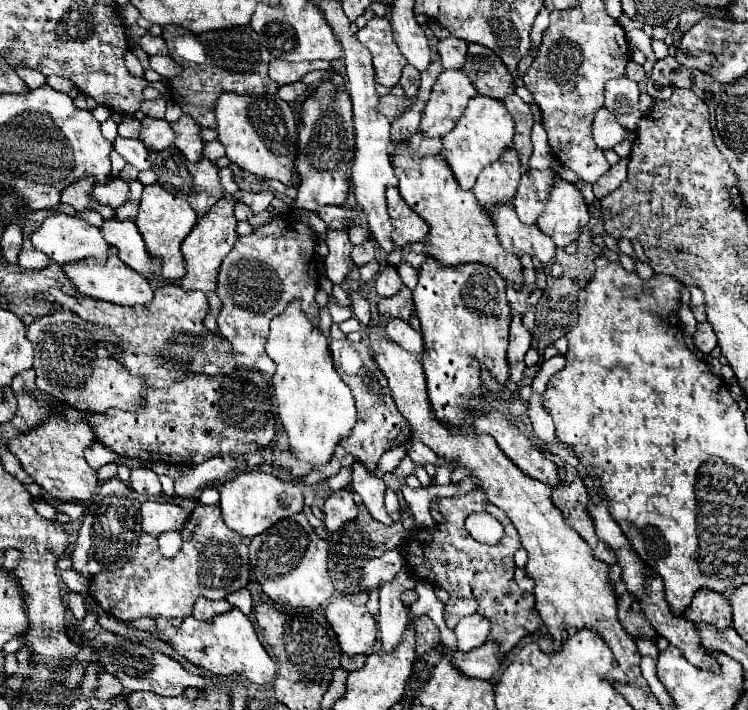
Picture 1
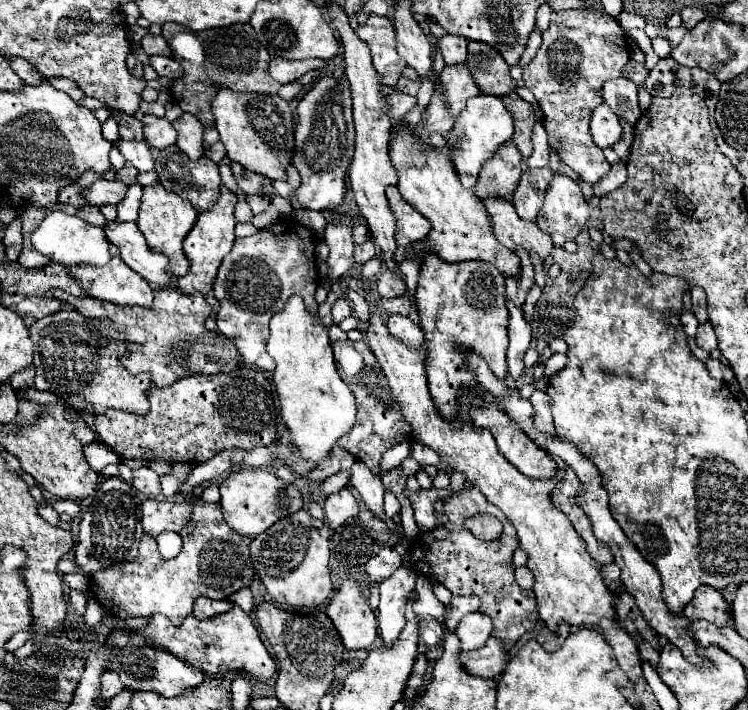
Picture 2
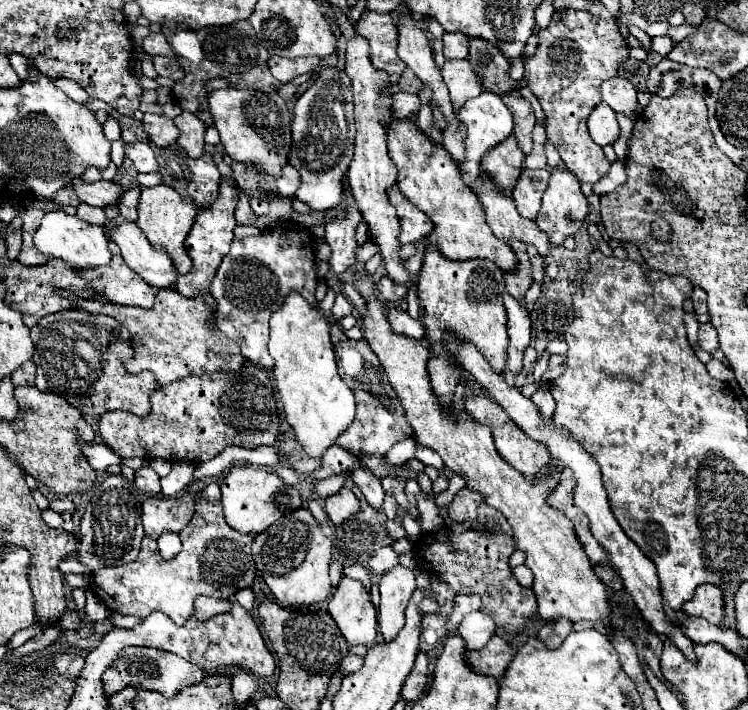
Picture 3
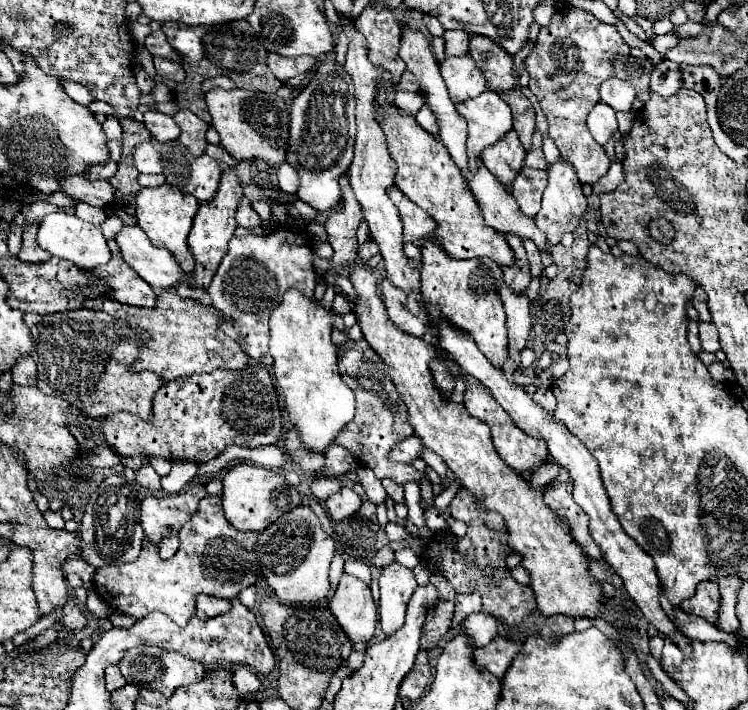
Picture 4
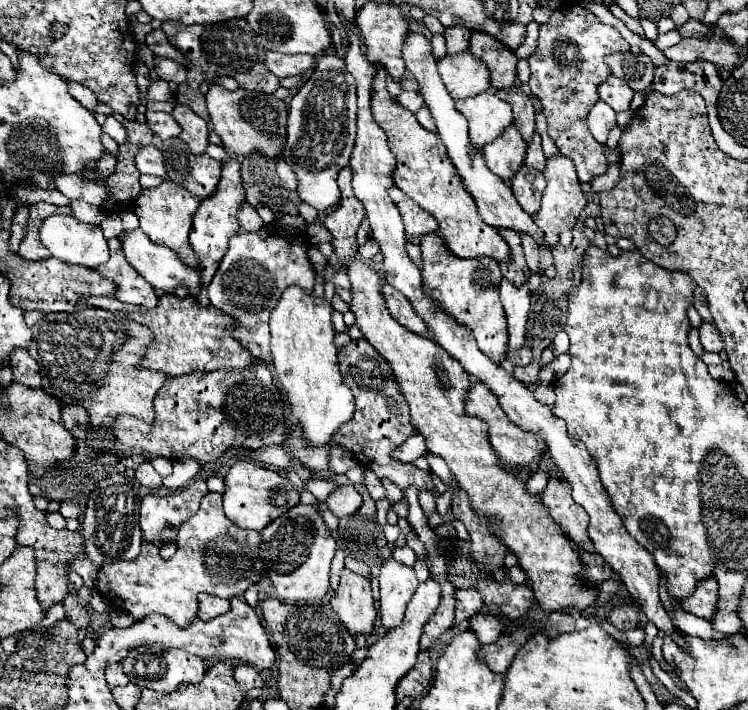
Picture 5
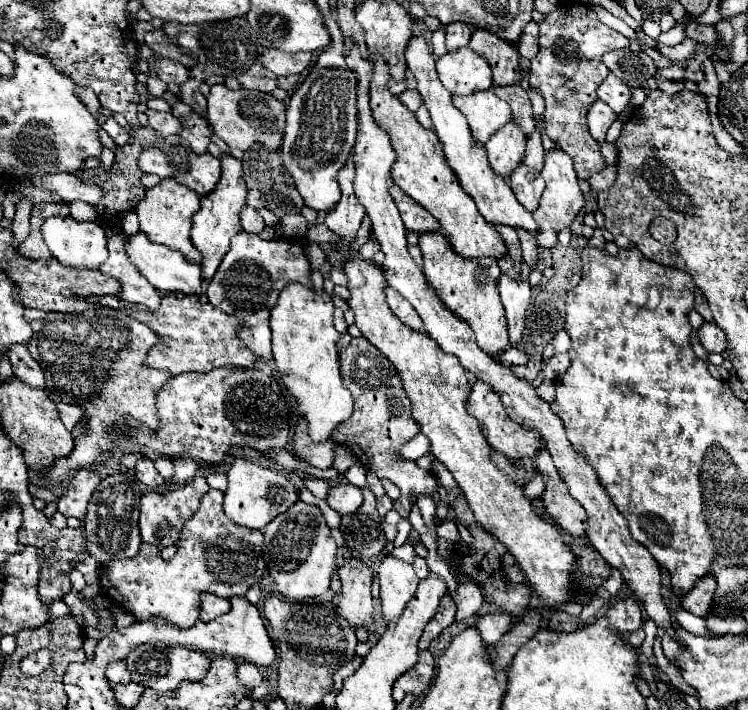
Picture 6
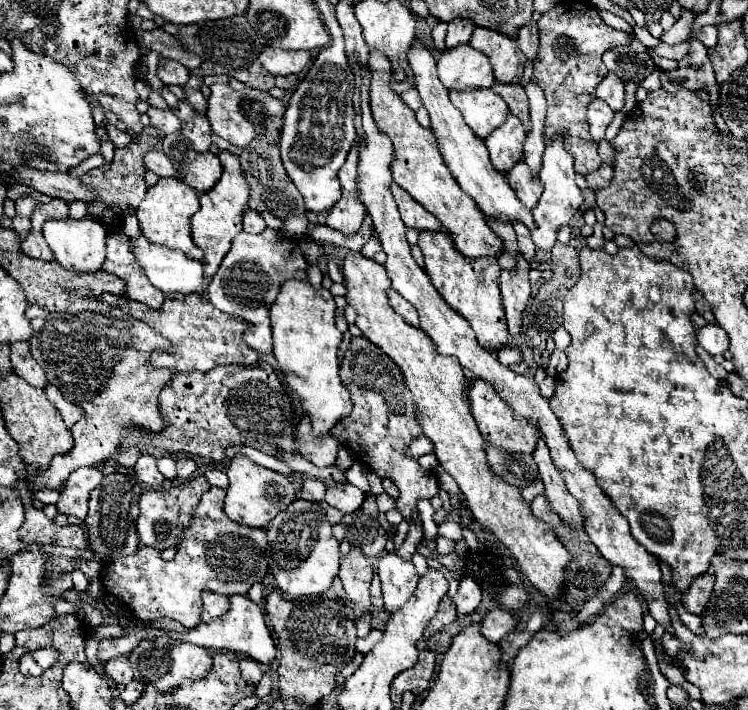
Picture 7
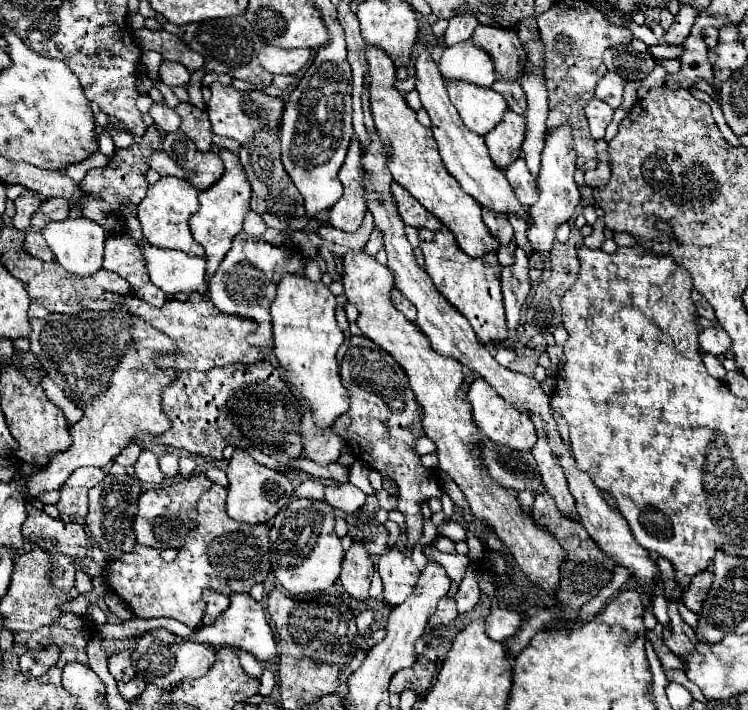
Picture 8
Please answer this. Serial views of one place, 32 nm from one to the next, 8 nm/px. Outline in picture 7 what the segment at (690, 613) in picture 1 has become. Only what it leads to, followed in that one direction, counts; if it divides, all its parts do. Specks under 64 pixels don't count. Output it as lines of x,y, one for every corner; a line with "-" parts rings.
710,572
700,574
696,580
692,580
690,588
682,594
682,604
692,614
702,614
706,608
706,602
710,600
710,592
714,586
714,576

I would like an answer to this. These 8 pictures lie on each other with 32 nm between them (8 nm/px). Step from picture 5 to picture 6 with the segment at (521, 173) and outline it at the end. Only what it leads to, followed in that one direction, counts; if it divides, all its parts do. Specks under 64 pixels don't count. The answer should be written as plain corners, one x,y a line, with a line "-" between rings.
520,164
512,174
510,174
510,186
518,198
518,202
526,208
526,210
534,210
536,204
540,202
542,190
544,190
544,182
532,182
532,168
528,168
526,164

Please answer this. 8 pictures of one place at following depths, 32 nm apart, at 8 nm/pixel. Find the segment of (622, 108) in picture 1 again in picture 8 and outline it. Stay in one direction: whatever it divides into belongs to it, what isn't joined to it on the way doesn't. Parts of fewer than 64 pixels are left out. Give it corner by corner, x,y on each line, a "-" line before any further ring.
608,72
596,86
596,98
604,100
612,108
618,108
622,104
622,90
624,80
616,72

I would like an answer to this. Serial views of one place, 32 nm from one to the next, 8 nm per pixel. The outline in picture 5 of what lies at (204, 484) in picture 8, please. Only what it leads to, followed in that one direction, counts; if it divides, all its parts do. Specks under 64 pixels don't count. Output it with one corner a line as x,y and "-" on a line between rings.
196,478
190,486
180,488
176,492
170,492
166,496
156,496
156,494
148,494
142,498
142,510
140,510
140,528
142,528
142,538
158,548
162,548
164,544
176,542
178,538
178,530
180,526
192,518
200,506
200,500
208,494
208,486
204,478

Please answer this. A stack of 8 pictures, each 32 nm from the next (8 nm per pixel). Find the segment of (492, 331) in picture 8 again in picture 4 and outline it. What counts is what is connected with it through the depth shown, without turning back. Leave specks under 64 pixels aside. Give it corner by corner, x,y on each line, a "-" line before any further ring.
428,238
422,244
422,268
420,268
420,292
428,304
430,316
444,316
446,320
450,320
454,326
466,330
468,334
472,334
472,338
476,340
480,352
496,366
502,368
502,364
508,358
508,334
506,334
506,314
500,302
500,284
502,280
502,270
500,266
490,260
490,258
474,258
474,260
456,260
452,256
448,256
444,252
444,248
436,242
436,238

